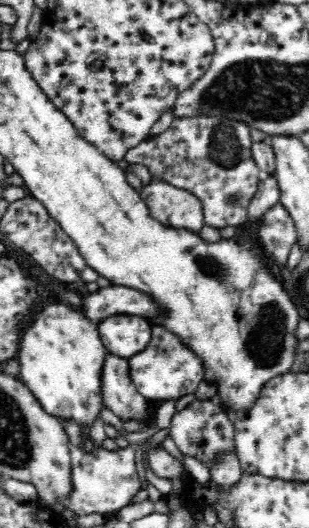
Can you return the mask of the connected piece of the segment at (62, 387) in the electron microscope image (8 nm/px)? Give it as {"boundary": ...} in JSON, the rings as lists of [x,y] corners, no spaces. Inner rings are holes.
{"boundary":[[[57,301],[37,311],[31,325],[20,337],[17,350],[19,376],[40,400],[45,411],[61,419],[72,417],[80,424],[89,423],[90,426],[103,405],[99,396],[99,375],[106,350],[97,333],[97,325],[79,309]]]}

